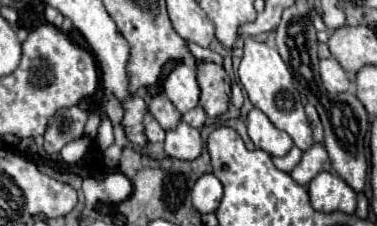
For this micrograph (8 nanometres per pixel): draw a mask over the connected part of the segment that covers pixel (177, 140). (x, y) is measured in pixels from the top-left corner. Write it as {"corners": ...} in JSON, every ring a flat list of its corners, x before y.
{"corners":[[179,121,179,125,165,133,165,153,175,159,193,161,201,155,203,141,197,129,187,125,185,121]]}

